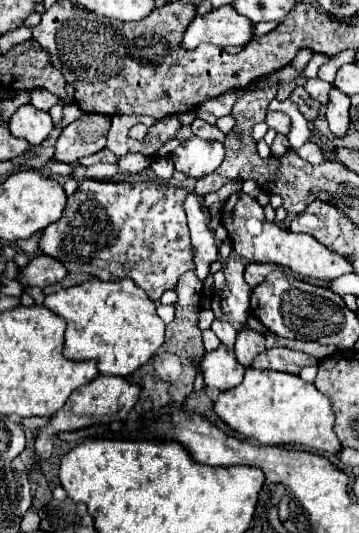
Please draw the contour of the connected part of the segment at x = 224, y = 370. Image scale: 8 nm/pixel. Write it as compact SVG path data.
M224 345L206 353L200 367L202 367L206 387L214 387L218 391L226 391L242 383L244 377L244 367L238 365L234 351Z

